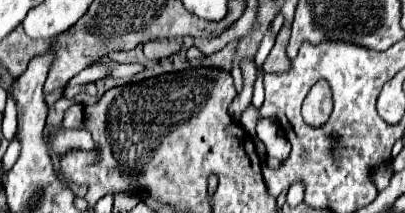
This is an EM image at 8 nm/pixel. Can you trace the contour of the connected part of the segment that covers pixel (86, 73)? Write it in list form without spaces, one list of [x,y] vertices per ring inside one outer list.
[[[93,65],[85,68],[69,81],[69,85],[85,84],[97,81],[109,75],[109,70],[102,65]]]

